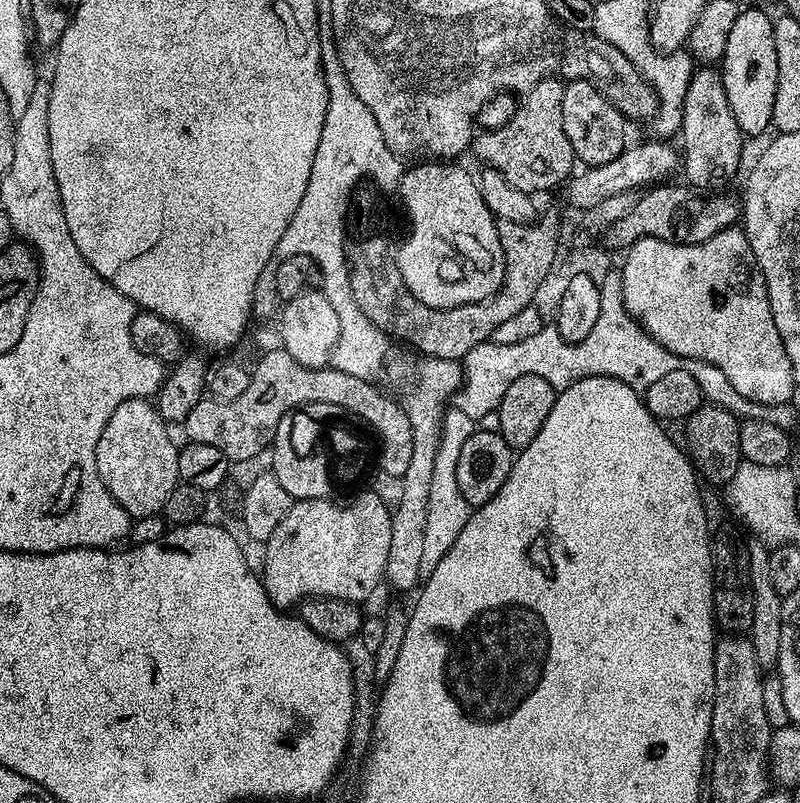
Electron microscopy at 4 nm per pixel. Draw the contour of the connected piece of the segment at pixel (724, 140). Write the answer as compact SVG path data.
M700 66L693 71L690 86L686 90L682 126L678 136L679 139L684 139L683 179L696 190L727 189L724 187L731 182L732 175L740 168L740 155L744 152L746 137L741 132L738 122L734 122L730 102L726 102L722 78L715 67Z

